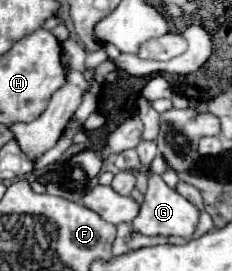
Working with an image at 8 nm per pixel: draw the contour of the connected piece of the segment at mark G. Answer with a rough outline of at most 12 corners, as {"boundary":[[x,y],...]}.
{"boundary":[[160,176],[132,228],[148,236],[192,238],[200,210]]}

